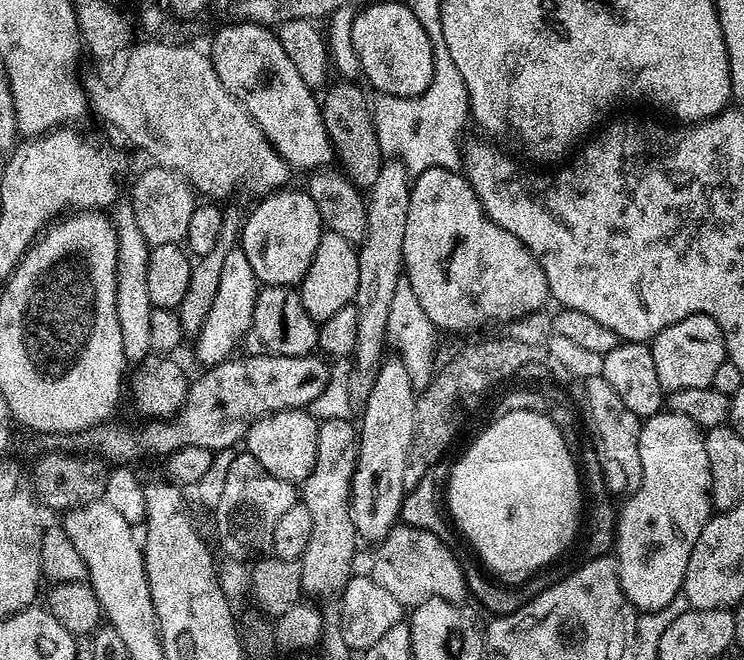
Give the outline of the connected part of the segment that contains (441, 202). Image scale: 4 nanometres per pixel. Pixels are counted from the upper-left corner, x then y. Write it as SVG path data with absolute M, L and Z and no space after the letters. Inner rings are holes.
M431 168L425 172L419 173L411 181L412 185L412 205L408 211L408 221L406 222L406 238L404 239L404 267L406 273L406 282L414 290L418 298L418 306L426 310L426 318L437 330L444 328L448 332L468 332L471 328L480 328L483 324L492 324L495 320L516 320L519 316L528 316L531 312L536 312L544 303L549 303L550 293L546 274L540 266L537 257L530 254L530 250L522 242L518 242L512 234L502 230L489 216L484 214L474 190L470 186L467 176L451 168Z

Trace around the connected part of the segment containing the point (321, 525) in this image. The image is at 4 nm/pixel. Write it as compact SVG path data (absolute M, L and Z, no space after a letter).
M330 418L319 421L318 450L314 458L314 470L310 470L310 474L302 482L302 503L306 506L306 510L310 510L310 519L314 521L314 531L310 534L306 554L302 554L302 558L299 560L302 566L302 593L305 597L317 596L320 600L334 599L333 601L335 601L354 575L352 559L356 556L358 537L352 521L352 479L359 449L358 428L351 419Z

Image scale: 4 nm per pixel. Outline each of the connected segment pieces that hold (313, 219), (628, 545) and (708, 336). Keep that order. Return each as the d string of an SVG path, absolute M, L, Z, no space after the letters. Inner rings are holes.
M277 190L261 199L252 213L247 213L240 229L238 246L250 258L254 274L261 285L299 285L301 278L310 270L310 258L318 250L318 242L325 232L318 206L306 190L288 192Z
M661 410L641 423L638 454L642 458L642 486L638 486L634 495L619 505L614 555L618 582L632 607L640 612L653 612L662 610L662 606L681 595L690 550L694 550L698 534L702 534L706 522L713 515L710 466L706 462L704 432L701 428L690 422L690 418L667 410Z
M694 314L690 318L682 318L682 322L674 322L674 326L666 326L666 330L652 339L650 347L658 382L662 382L665 393L711 388L718 366L722 366L728 355L718 322L706 314Z

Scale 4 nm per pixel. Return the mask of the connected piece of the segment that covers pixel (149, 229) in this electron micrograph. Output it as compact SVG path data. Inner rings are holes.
M148 166L132 184L130 216L138 222L138 230L142 230L149 245L180 244L187 237L190 216L197 207L198 196L192 185L180 173L168 168Z

